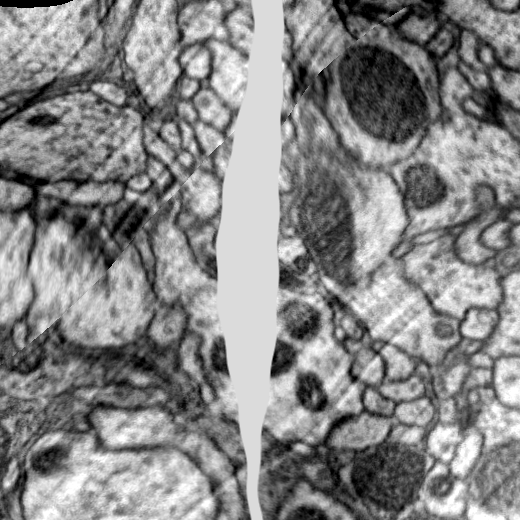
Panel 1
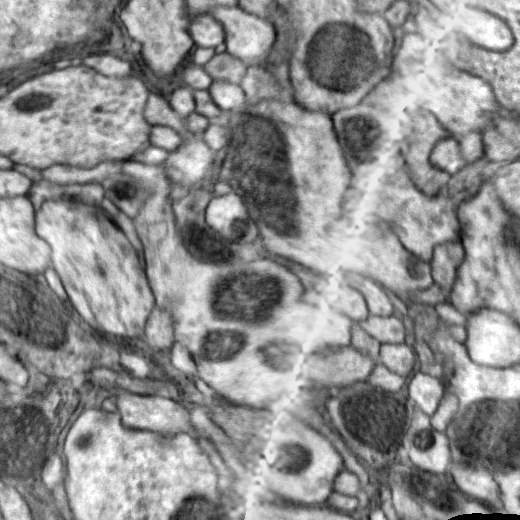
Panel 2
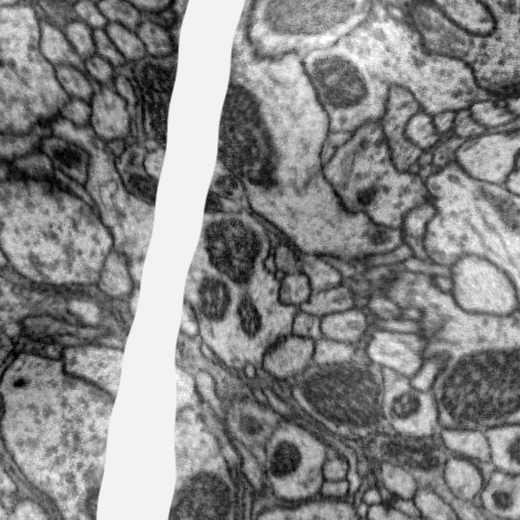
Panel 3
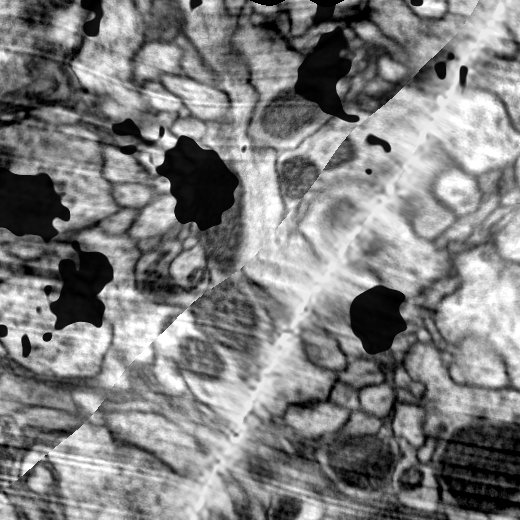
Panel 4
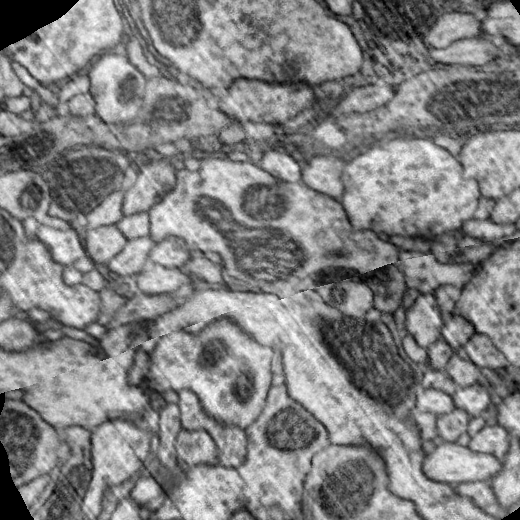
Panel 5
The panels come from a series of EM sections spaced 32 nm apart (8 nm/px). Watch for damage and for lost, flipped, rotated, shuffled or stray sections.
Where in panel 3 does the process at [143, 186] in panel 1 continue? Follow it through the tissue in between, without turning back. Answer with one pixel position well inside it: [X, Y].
[78, 113]

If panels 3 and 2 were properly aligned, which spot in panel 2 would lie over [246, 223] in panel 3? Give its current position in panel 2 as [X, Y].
[261, 268]

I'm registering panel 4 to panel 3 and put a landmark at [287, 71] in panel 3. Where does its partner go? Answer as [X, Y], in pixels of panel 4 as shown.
[267, 167]

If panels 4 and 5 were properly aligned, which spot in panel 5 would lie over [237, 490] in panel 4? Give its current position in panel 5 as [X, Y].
[179, 77]

